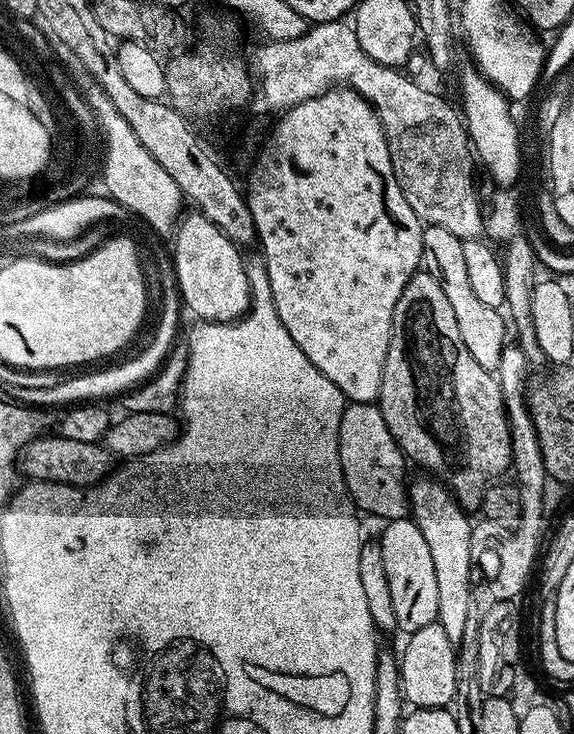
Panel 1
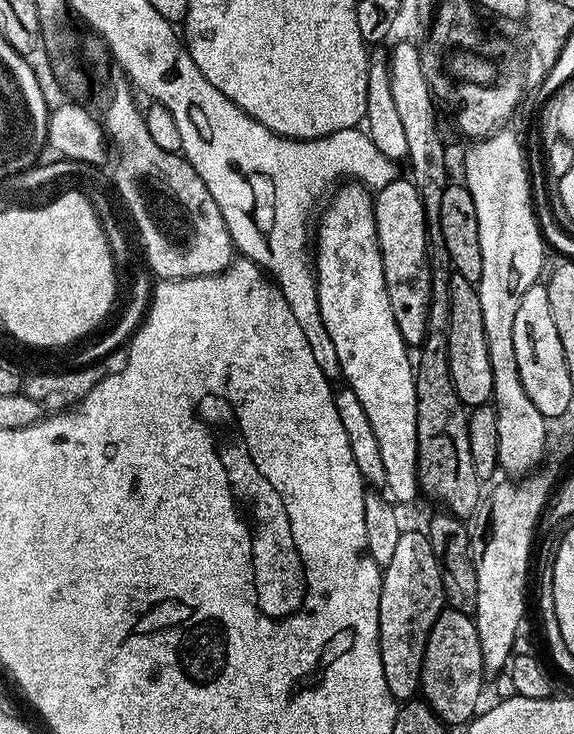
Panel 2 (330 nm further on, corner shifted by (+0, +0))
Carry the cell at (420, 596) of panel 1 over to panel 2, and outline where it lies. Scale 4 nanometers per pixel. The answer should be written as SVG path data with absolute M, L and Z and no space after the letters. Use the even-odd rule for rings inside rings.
M401 531L398 546L382 570L380 581L380 675L386 678L389 697L407 702L420 692L426 642L434 622L446 607L440 563L434 558L434 550L430 550L430 542L423 531Z

